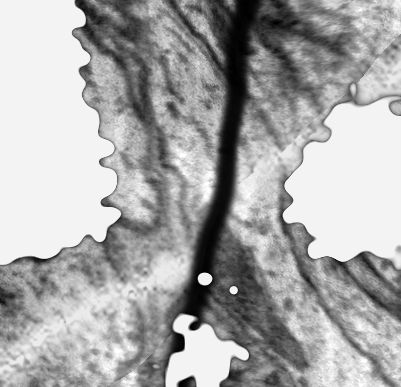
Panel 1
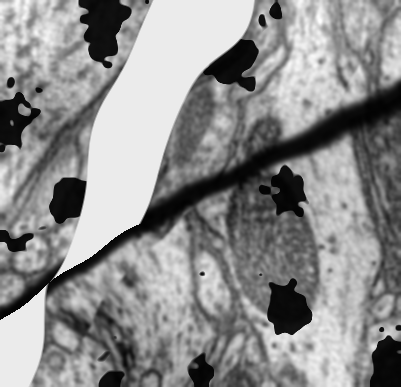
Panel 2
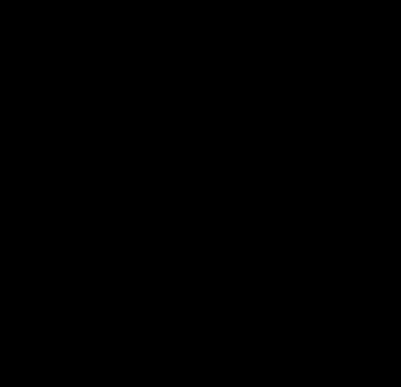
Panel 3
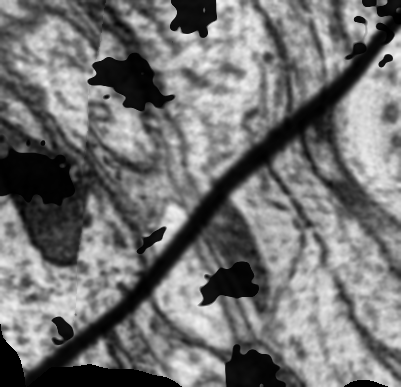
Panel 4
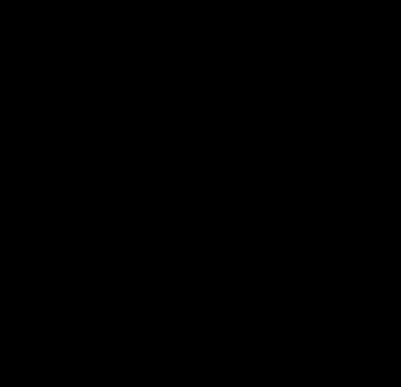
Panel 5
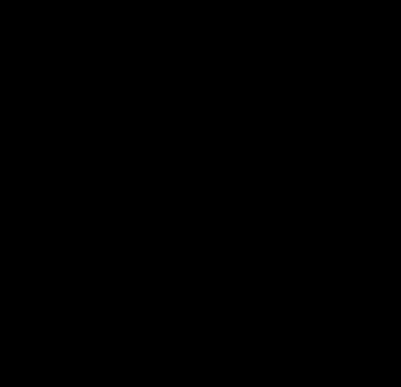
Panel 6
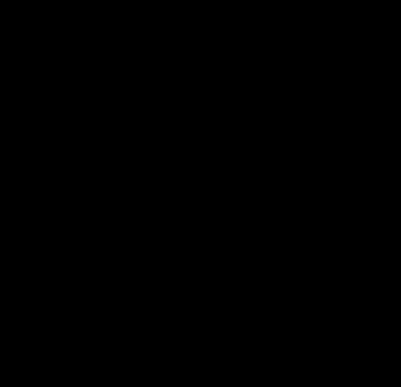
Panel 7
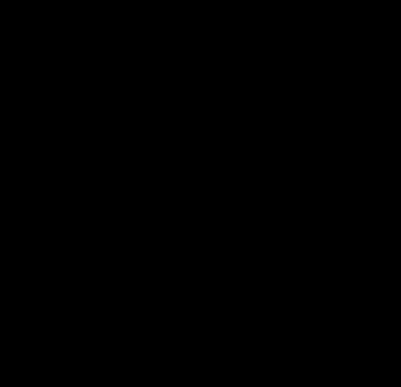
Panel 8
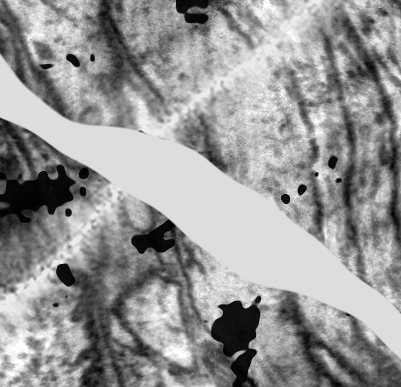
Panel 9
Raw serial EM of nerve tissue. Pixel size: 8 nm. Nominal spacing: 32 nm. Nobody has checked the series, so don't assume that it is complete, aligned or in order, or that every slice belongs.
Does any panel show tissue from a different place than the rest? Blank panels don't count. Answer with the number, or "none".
2

